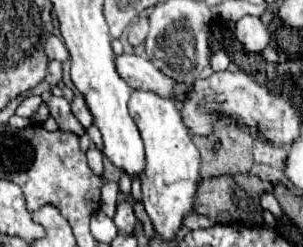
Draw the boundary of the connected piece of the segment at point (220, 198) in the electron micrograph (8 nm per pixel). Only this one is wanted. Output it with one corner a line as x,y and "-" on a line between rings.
219,175
211,179
201,179
195,193
193,211
207,215
215,223
245,223
261,225
261,205
259,197
265,191
265,183
253,175

